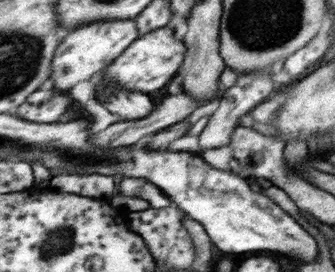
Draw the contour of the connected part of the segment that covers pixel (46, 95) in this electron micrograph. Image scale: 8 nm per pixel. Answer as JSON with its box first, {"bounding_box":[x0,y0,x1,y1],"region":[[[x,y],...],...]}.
{"bounding_box":[17,89,71,123],"region":[[[57,89],[35,91],[31,95],[31,101],[27,101],[27,105],[21,105],[17,109],[17,117],[23,117],[27,121],[31,119],[38,123],[55,123],[67,111],[69,103],[71,103],[69,95]]]}

